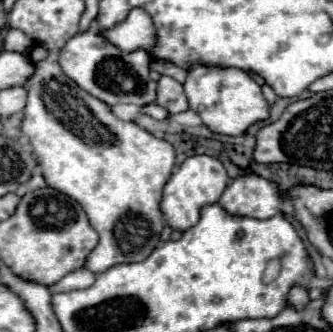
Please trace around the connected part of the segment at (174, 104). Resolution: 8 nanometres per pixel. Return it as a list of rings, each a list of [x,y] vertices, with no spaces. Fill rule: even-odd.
[[[162,75],[160,81],[158,81],[158,99],[156,99],[156,103],[162,105],[164,109],[168,109],[172,115],[188,111],[188,99],[184,95],[184,87],[176,79],[166,77],[166,75]]]

